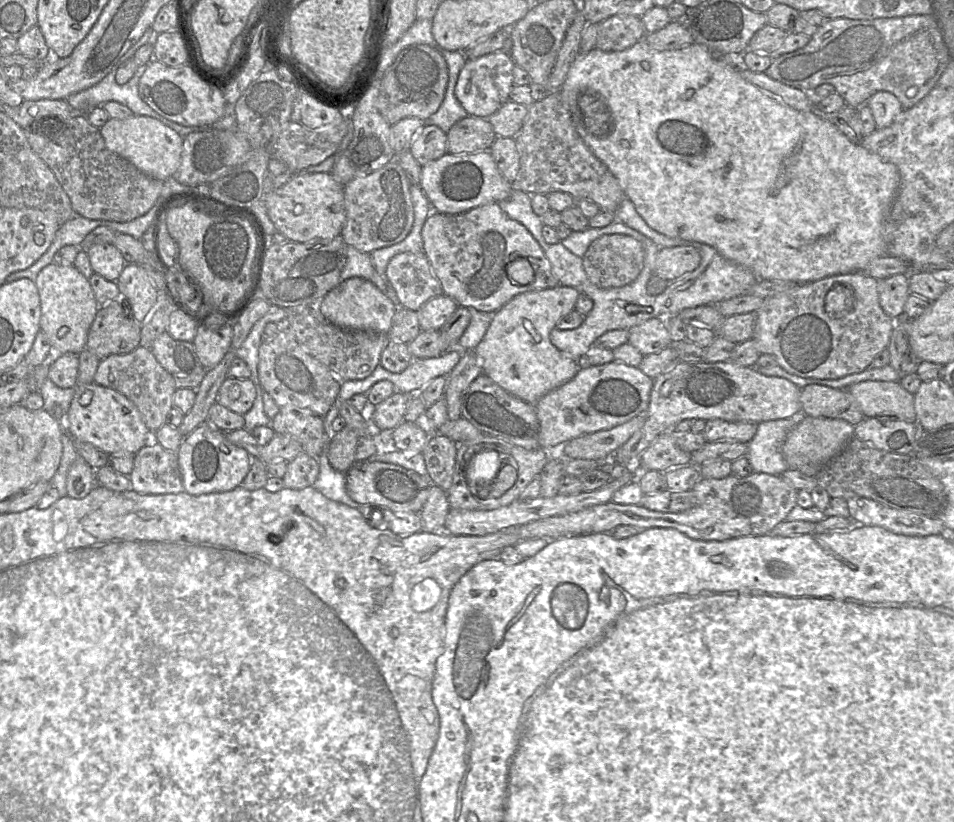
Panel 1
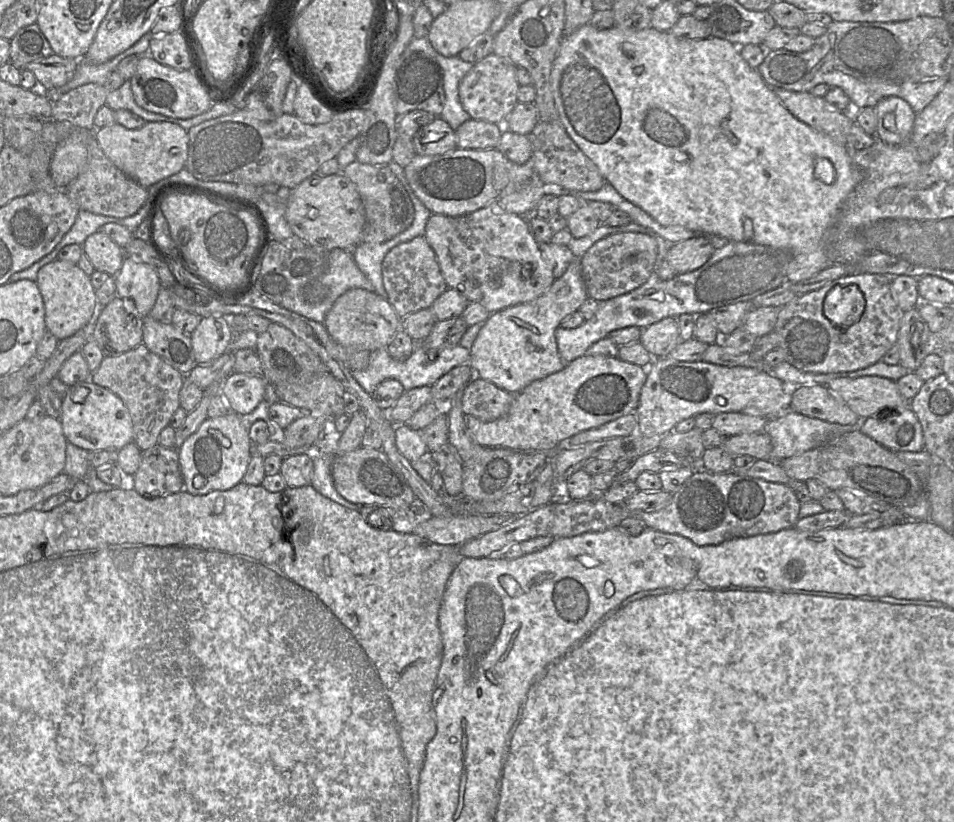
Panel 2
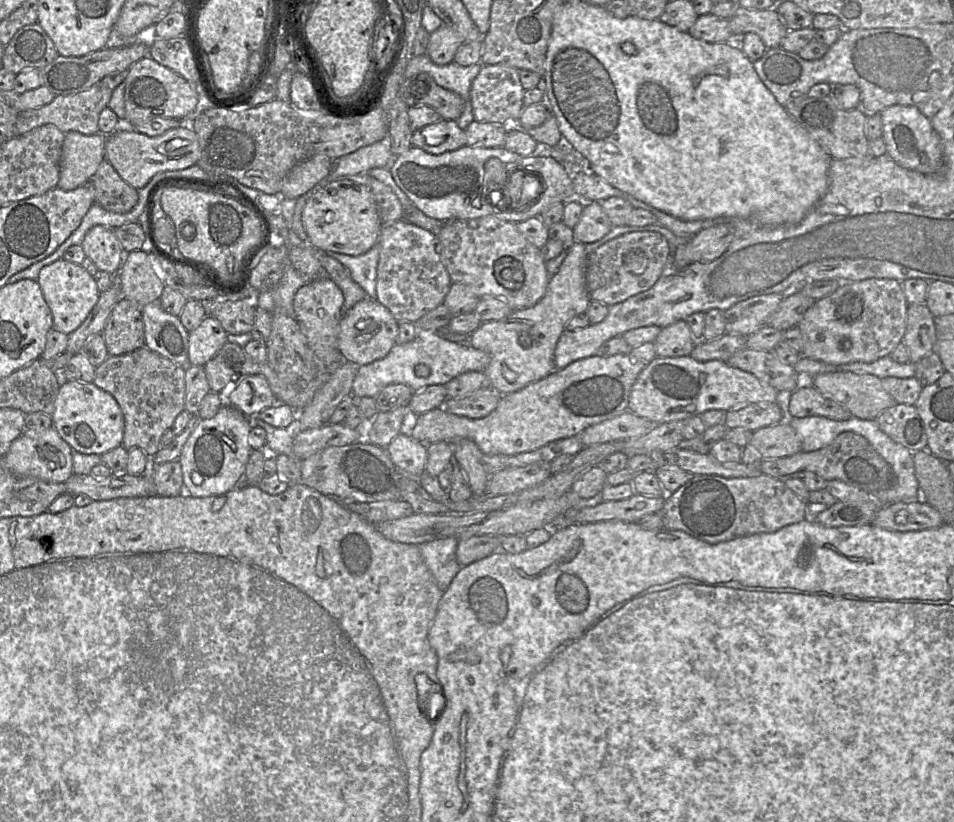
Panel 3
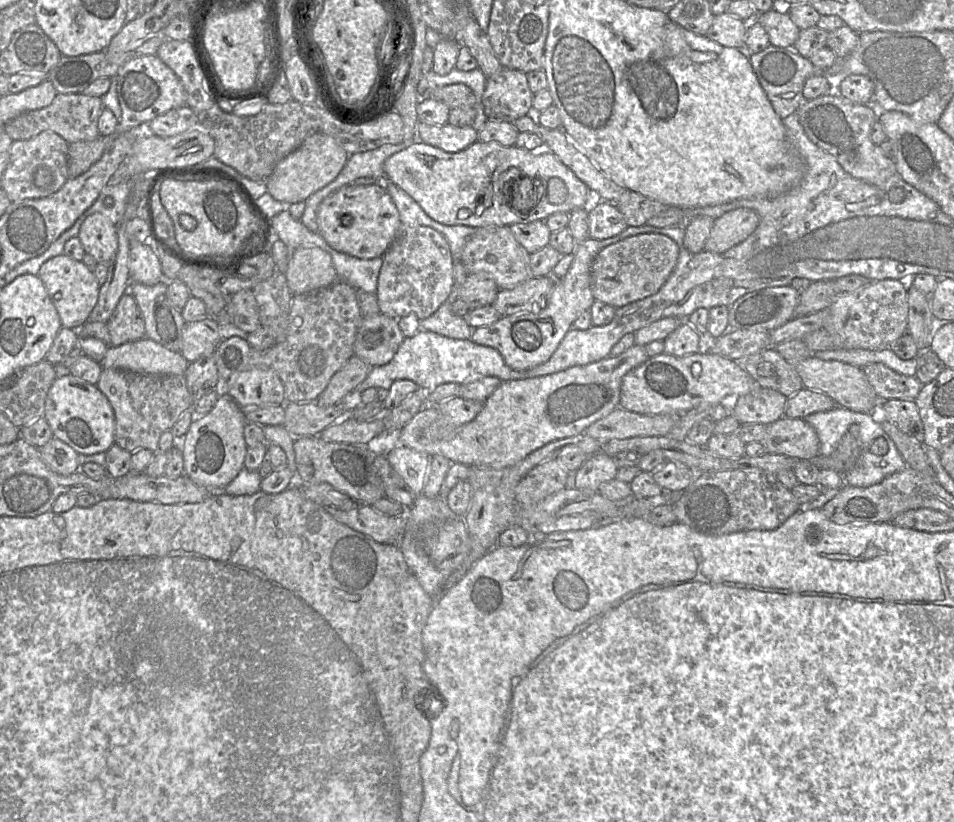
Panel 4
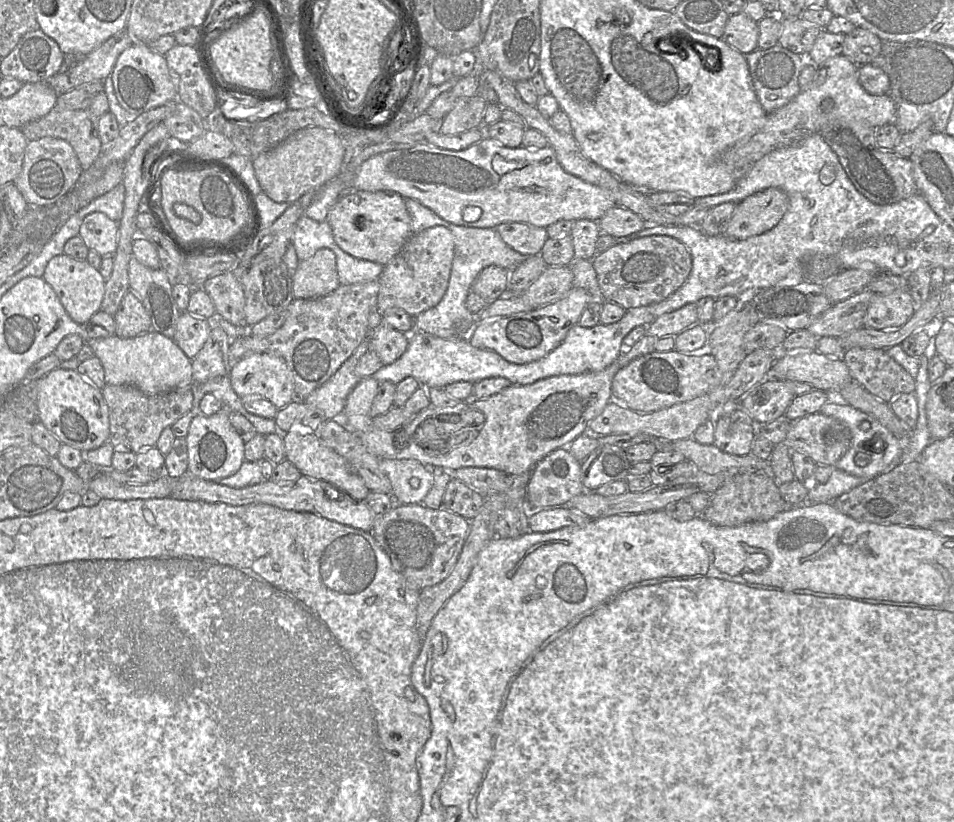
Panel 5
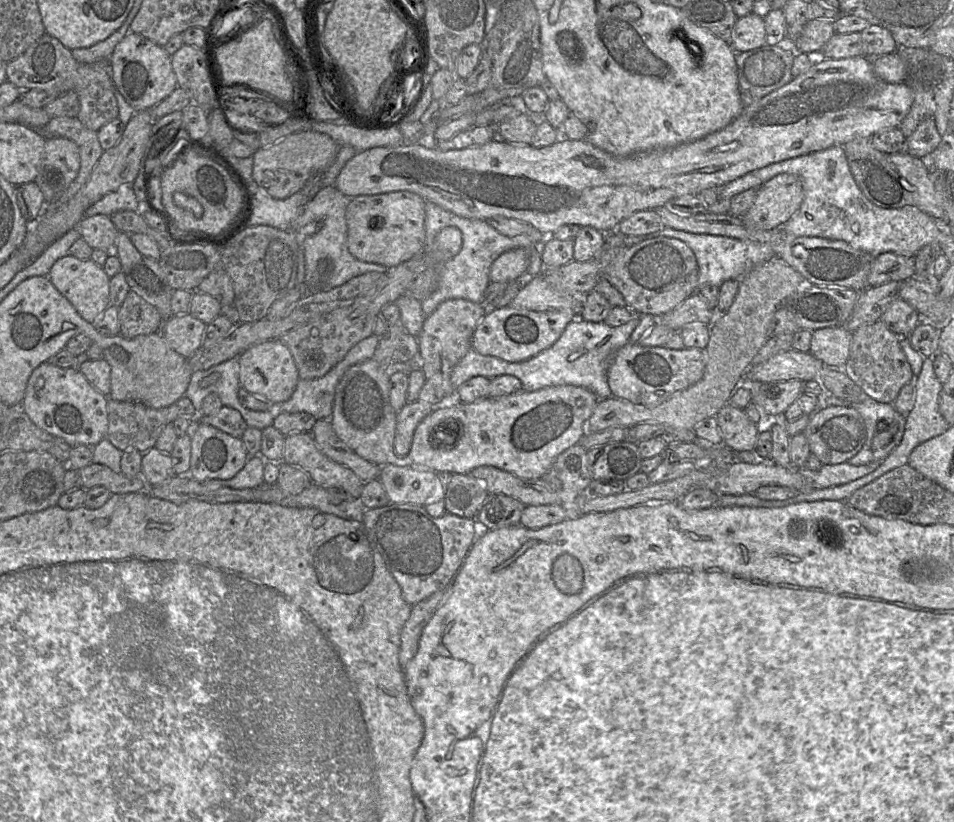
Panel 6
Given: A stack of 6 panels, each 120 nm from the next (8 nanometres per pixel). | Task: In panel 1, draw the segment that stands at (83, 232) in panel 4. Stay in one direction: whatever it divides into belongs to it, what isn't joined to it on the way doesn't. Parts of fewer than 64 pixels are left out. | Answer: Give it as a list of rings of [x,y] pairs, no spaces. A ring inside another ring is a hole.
[[[95,244],[87,250],[87,254],[93,272],[110,281],[117,281],[127,264],[114,244]]]

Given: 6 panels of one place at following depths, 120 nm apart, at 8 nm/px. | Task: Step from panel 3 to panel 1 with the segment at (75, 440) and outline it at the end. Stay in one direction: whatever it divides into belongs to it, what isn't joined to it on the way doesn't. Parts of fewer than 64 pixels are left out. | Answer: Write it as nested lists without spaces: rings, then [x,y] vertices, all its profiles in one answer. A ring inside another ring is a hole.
[[[95,382],[77,384],[74,388],[75,393],[67,412],[67,432],[73,438],[91,443],[108,454],[136,454],[153,439],[154,433],[146,426],[136,405],[122,393]],[[84,391],[93,392],[92,401],[87,406],[79,403]]]

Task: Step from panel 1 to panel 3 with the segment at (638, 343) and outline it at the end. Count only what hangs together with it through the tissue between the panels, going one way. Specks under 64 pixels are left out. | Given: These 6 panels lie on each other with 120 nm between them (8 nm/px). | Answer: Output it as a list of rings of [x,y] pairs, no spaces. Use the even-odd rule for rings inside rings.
[[[680,320],[661,328],[653,343],[657,356],[681,357],[689,355],[697,342],[686,321]]]

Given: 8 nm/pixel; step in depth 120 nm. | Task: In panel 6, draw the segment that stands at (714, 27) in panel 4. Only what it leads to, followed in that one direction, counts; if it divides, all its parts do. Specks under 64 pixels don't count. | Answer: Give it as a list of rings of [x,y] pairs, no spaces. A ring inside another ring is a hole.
[[[750,13],[737,18],[729,44],[736,53],[745,52],[764,46],[765,37],[764,19]]]

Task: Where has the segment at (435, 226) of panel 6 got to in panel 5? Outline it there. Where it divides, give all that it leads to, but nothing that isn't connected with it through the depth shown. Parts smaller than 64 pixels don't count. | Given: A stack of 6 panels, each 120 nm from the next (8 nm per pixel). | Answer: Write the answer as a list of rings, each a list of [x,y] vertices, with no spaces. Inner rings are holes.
[[[405,198],[405,204],[411,219],[413,234],[427,228],[444,226],[451,231],[454,237],[454,258],[447,290],[437,305],[414,317],[414,331],[440,338],[461,338],[463,336],[465,338],[462,339],[469,341],[470,324],[478,323],[478,318],[467,309],[466,299],[477,276],[490,265],[500,266],[511,271],[527,256],[508,246],[495,228],[474,228],[452,224],[412,198]]]

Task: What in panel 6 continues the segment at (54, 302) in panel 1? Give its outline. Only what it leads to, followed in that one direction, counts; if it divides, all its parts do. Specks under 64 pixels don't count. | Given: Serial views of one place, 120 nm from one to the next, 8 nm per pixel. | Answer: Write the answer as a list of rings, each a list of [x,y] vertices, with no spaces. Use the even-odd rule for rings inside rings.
[[[70,254],[58,259],[47,275],[55,288],[73,305],[79,315],[89,323],[110,305],[110,277],[102,266],[92,259],[81,260]]]

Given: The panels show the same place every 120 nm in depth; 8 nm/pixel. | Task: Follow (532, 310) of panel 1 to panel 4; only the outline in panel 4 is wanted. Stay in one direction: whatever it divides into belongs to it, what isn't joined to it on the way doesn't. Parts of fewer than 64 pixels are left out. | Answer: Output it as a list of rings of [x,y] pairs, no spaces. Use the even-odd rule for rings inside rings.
[[[594,238],[577,243],[573,252],[574,259],[565,276],[556,280],[546,303],[536,311],[518,313],[501,317],[495,323],[473,329],[470,340],[478,345],[487,346],[497,350],[504,362],[517,371],[528,371],[545,363],[558,348],[566,333],[573,327],[576,318],[589,310],[595,301],[591,290],[591,266],[599,251],[599,241]]]

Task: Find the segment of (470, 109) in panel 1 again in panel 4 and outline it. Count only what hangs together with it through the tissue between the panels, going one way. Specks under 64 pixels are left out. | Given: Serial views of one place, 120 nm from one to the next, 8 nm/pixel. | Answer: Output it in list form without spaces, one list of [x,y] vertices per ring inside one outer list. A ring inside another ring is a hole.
[[[502,67],[487,77],[482,105],[488,120],[514,122],[532,113],[533,97],[526,73]]]

